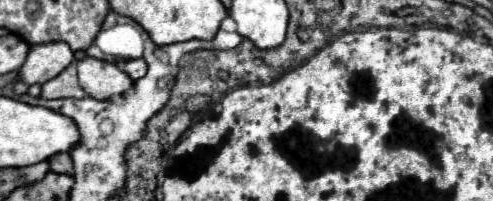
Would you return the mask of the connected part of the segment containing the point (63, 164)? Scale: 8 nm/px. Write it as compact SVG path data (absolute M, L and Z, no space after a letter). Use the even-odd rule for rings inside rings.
M59 152L59 154L51 156L47 162L49 162L53 172L59 172L59 174L71 174L73 172L73 162L71 162L71 156L67 152Z

